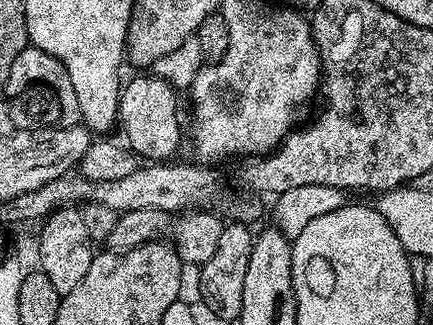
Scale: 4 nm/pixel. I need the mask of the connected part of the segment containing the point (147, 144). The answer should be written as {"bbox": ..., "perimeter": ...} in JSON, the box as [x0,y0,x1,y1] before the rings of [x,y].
{"bbox":[118,74,182,162],"perimeter":[[[138,74],[135,80],[127,79],[118,100],[118,120],[125,143],[139,157],[147,156],[150,162],[166,162],[178,148],[182,136],[182,120],[178,117],[179,93],[166,80],[153,74]]]}

